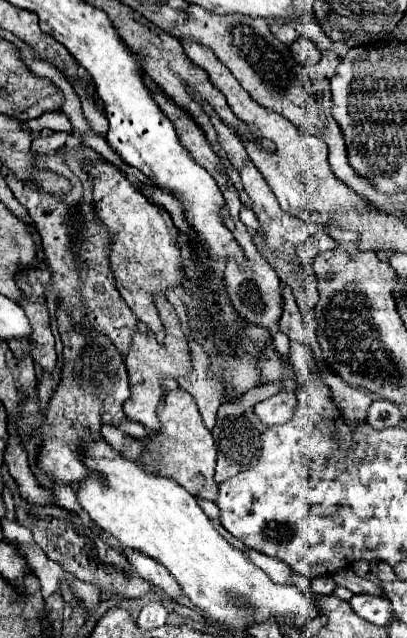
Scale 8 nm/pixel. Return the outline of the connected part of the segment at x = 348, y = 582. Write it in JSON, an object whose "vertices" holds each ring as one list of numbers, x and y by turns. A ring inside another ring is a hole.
{"vertices":[[350,567,344,569,344,571,340,571,340,573,336,573,336,575,332,575,332,577,334,577,336,585,350,589,354,595,358,595,358,593,370,593,370,595,382,595,382,597,386,597,386,593,384,593,384,589,380,585,376,585,376,583,372,583,368,579,360,579]]}

